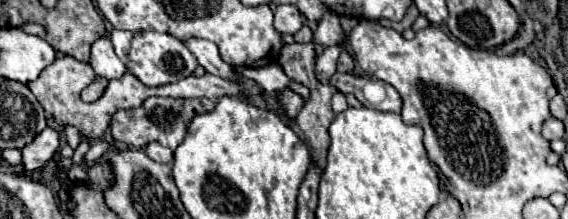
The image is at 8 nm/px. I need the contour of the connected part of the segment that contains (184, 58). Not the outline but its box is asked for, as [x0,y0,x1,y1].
[110,30,198,86]

